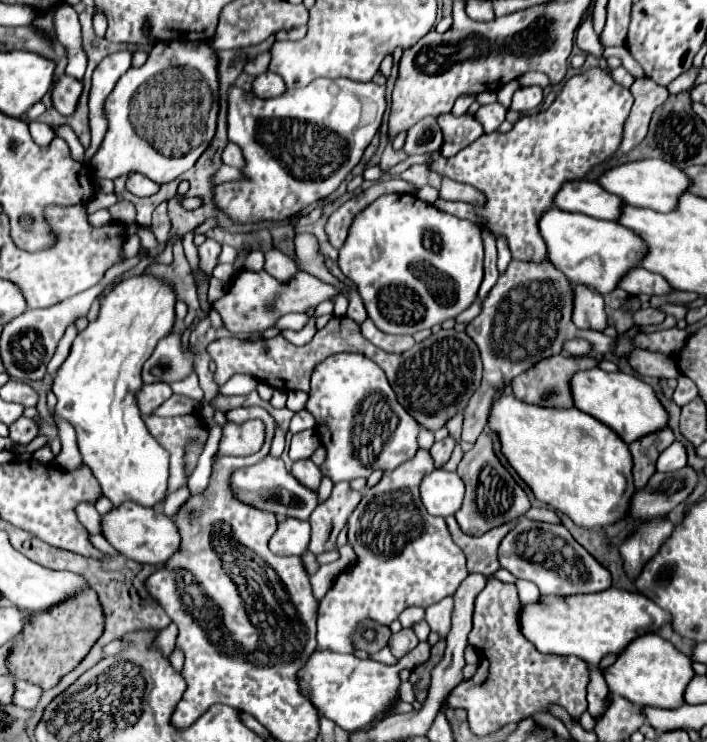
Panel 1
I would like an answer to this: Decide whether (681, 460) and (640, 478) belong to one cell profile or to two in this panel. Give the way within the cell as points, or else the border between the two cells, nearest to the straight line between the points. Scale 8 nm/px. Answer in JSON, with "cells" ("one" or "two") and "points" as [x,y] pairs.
{"cells":"two","points":[[656,471],[655,464],[657,458],[659,458],[659,454],[661,454],[661,452],[664,452],[665,448],[668,448],[675,441]]}

